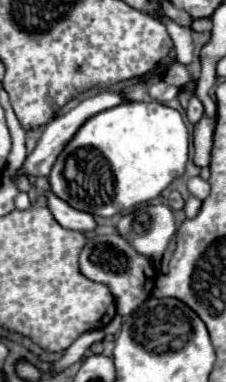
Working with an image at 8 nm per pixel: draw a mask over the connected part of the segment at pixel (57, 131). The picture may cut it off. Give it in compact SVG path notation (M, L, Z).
M104 91L104 93L98 93L98 95L94 95L94 97L88 97L88 99L80 101L72 111L68 111L68 113L56 117L50 125L46 125L46 129L44 129L44 133L42 133L42 137L40 137L36 149L28 155L28 159L24 161L24 167L22 167L20 173L24 173L24 175L34 175L34 177L48 175L50 169L52 169L52 165L54 165L54 161L56 161L56 157L58 157L58 155L62 153L62 149L66 147L66 143L76 135L76 131L78 131L92 115L96 115L96 113L100 113L100 111L106 111L106 109L112 109L112 107L124 103L124 101L126 101L126 95L124 95L122 91Z

